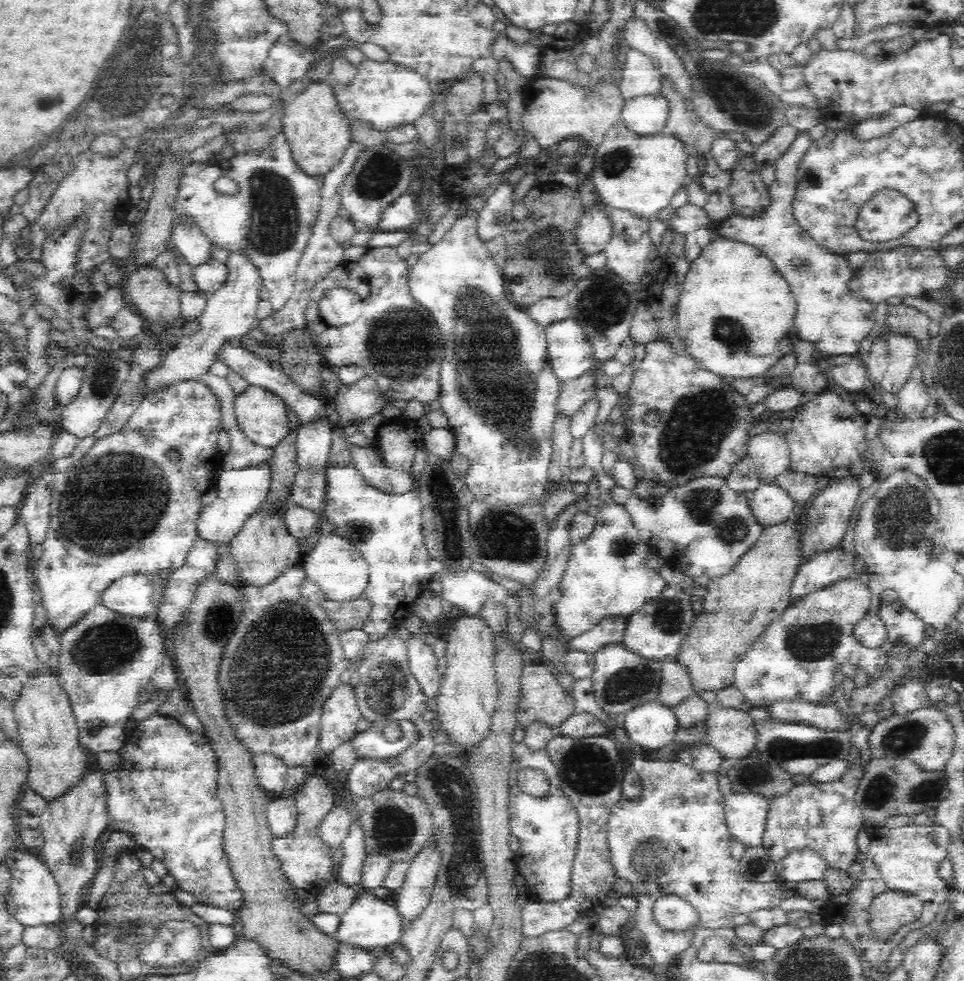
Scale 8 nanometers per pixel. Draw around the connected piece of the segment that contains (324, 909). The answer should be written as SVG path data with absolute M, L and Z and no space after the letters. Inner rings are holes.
M333 883L316 893L319 914L330 913L341 917L359 894L343 883Z

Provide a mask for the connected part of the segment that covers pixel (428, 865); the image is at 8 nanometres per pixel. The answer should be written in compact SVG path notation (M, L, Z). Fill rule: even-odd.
M430 842L409 863L409 869L404 884L394 892L394 906L401 918L402 928L404 924L414 922L424 908L428 906L435 886L437 870L440 864L438 851Z

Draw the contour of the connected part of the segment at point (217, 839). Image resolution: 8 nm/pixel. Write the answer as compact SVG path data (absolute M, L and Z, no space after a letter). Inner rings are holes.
M153 714L137 723L134 730L126 731L126 742L120 750L121 759L120 768L116 771L106 772L107 774L107 792L109 793L109 828L107 833L123 832L127 834L137 845L138 849L145 849L150 852L156 860L159 860L166 867L167 873L176 882L176 888L188 892L194 896L194 900L198 904L212 905L218 908L228 909L230 912L237 912L242 908L244 902L243 893L240 891L237 881L234 879L229 860L227 859L224 843L223 831L225 828L224 808L217 796L217 780L218 780L218 759L214 755L214 751L210 749L207 740L200 733L192 732L185 726L182 726L173 716L161 714Z

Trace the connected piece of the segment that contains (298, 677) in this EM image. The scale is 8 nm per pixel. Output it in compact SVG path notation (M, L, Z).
M300 563L270 584L240 588L242 616L228 646L224 648L218 683L224 693L228 717L249 752L255 756L266 753L276 755L288 768L300 766L312 772L319 760L319 724L323 707L338 684L346 679L354 663L344 656L339 632L321 605L302 598L299 588L305 578L305 570Z

